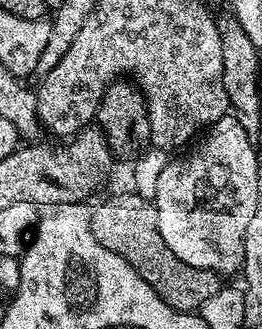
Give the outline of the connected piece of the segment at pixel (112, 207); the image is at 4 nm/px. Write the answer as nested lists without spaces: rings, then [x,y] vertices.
[[[137,193],[115,194],[107,198],[99,207],[91,210],[91,231],[101,244],[101,248],[109,248],[109,252],[117,252],[130,266],[169,304],[174,310],[184,312],[198,311],[205,300],[217,296],[225,282],[218,274],[205,268],[193,268],[185,264],[185,260],[177,260],[173,252],[161,240],[161,232],[157,228],[157,212],[155,203],[149,199],[142,199]]]

